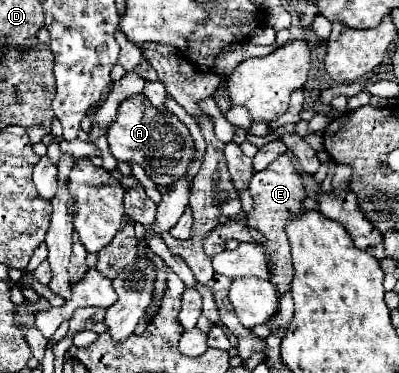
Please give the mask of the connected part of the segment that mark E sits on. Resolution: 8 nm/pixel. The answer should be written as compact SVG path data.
M288 153L278 155L264 171L256 171L250 179L250 193L254 197L254 209L246 217L246 225L258 229L266 237L266 257L270 271L274 275L272 283L278 287L278 293L282 295L292 279L292 263L290 263L290 243L286 237L286 221L290 215L298 213L302 209L302 199L304 199L304 185L302 185L302 175L294 167L294 161Z

